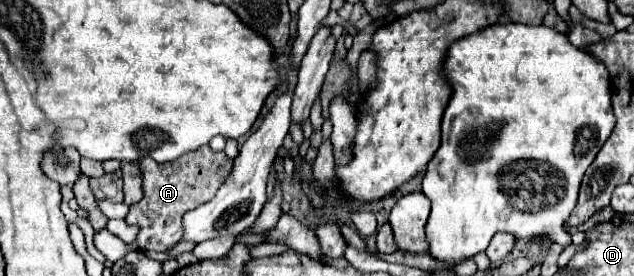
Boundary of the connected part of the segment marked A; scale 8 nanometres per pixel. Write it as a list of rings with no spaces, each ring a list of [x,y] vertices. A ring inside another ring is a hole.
[[[209,145],[199,147],[193,153],[185,153],[179,159],[171,163],[155,163],[153,159],[143,159],[139,161],[143,169],[143,199],[135,205],[131,205],[127,223],[139,225],[141,231],[137,235],[137,247],[141,251],[169,251],[173,249],[181,237],[183,237],[183,227],[181,227],[181,217],[197,209],[199,205],[207,203],[213,199],[221,183],[231,171],[233,161],[225,157],[225,153],[215,153],[209,149]]]

